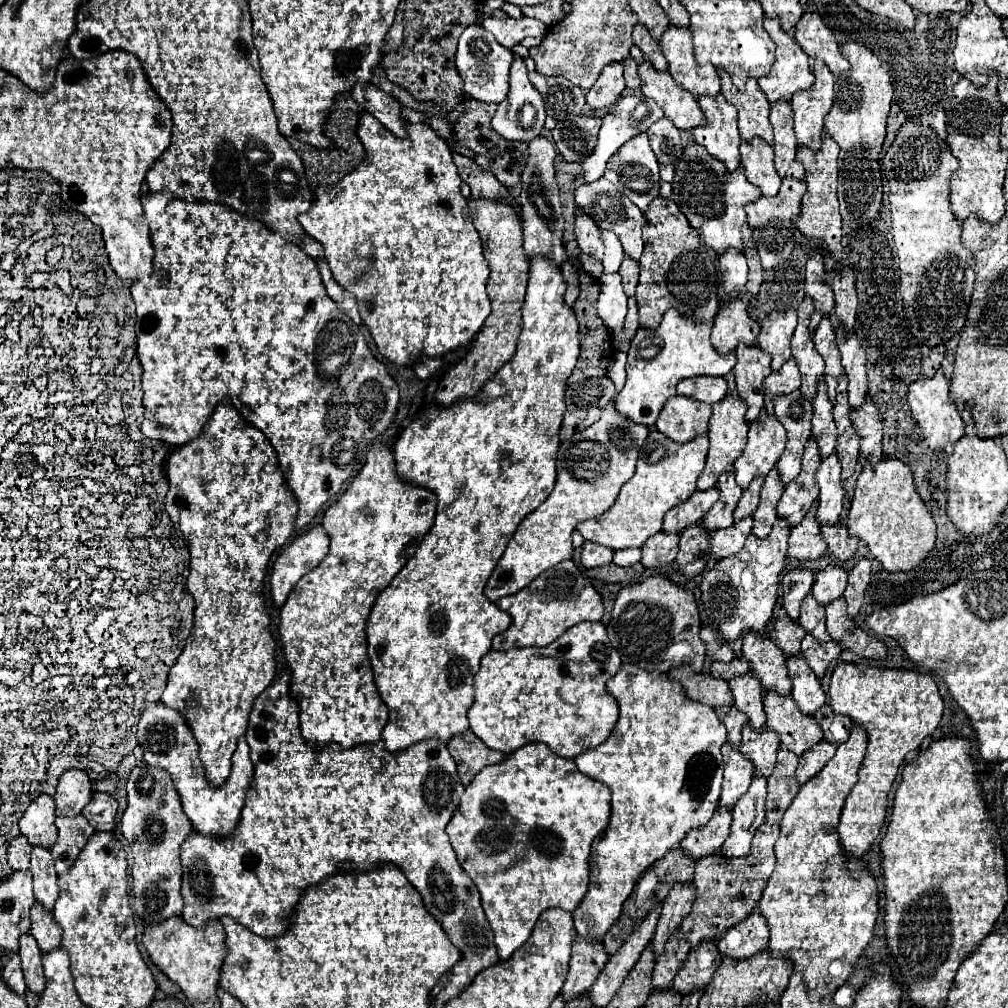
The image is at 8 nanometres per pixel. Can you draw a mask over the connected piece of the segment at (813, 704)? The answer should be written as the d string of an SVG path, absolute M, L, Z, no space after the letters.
M801 654L787 658L787 668L789 668L789 678L793 682L793 690L791 690L793 700L797 702L799 710L805 716L813 716L815 710L819 710L827 700L821 682L817 680L817 676L807 666Z

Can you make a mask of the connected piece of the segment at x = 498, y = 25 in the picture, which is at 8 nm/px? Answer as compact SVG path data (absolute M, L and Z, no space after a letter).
M491 16L491 18L485 18L481 24L505 48L513 48L515 44L519 44L519 40L523 40L527 36L543 38L545 30L547 30L547 26L543 26L543 22L539 22L535 18L527 18L527 16L523 16L519 20Z

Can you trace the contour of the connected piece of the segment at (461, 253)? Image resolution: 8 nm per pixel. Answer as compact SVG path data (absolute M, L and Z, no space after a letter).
M361 112L361 118L359 120L359 126L357 127L357 134L365 146L365 160L363 164L357 166L357 170L353 170L351 174L347 174L343 180L339 180L337 184L333 186L319 186L317 188L317 200L313 202L313 206L309 208L309 212L305 214L299 214L299 222L301 226L305 228L305 232L315 238L317 242L323 244L325 248L325 256L327 256L327 262L329 262L329 268L333 272L333 278L335 282L349 290L351 294L355 294L357 302L359 302L359 314L361 314L361 320L365 322L365 326L369 328L375 344L377 344L377 350L381 356L385 356L387 360L391 360L393 364L397 366L413 366L417 364L423 356L429 356L429 358L441 358L445 356L447 352L451 350L457 350L461 346L467 346L475 334L479 332L479 328L483 326L485 318L489 316L489 308L491 308L491 302L487 298L487 292L485 292L485 282L489 278L489 266L487 266L487 260L483 258L483 250L481 250L481 240L479 240L479 234L471 222L471 214L469 214L469 204L467 204L467 198L461 196L459 192L459 186L461 186L461 178L457 174L457 166L453 162L453 152L449 148L447 142L443 142L443 138L439 138L431 126L425 126L425 124L409 124L407 126L407 132L409 132L409 140L401 140L401 138L395 138L387 128L380 124L371 114L368 112Z

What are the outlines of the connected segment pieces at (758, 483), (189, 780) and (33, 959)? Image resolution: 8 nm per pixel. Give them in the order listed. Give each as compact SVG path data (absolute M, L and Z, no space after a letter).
M755 478L749 488L743 492L737 508L735 508L735 514L733 514L733 520L739 522L747 516L751 516L759 504L759 492L761 492L761 486L763 486L763 478Z
M157 702L157 704L149 704L145 708L145 712L137 724L137 740L145 752L143 754L145 764L159 766L171 774L171 780L181 796L183 812L191 820L193 828L203 836L229 838L241 818L241 810L245 806L245 794L251 790L253 772L255 772L253 762L249 758L249 746L245 742L245 736L239 738L231 774L225 780L225 784L219 788L207 782L203 764L199 760L199 746L187 726L187 722L183 722L183 716L179 716L169 706Z
M25 932L19 938L19 944L21 944L19 956L21 956L27 988L33 994L41 994L45 990L45 974L43 974L43 966L41 966L41 950L39 950L35 938L31 936L31 932Z

